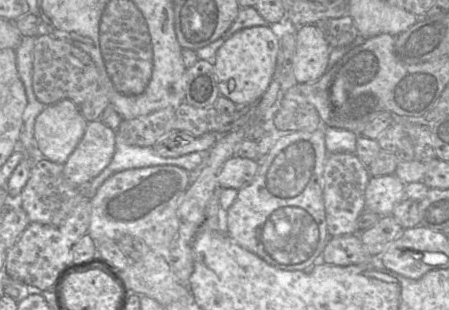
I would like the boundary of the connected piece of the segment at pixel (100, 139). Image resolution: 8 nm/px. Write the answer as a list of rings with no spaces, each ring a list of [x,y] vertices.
[[[100,120],[87,123],[85,133],[64,164],[67,179],[85,186],[111,162],[115,153],[116,131]]]

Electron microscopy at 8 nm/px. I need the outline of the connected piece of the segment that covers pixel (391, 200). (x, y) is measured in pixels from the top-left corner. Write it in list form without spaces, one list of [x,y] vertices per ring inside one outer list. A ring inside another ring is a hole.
[[[396,175],[370,177],[365,191],[366,209],[379,216],[391,215],[405,195],[405,185]]]

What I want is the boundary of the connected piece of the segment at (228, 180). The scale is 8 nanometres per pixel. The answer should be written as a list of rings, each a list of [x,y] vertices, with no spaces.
[[[232,156],[223,165],[218,176],[218,185],[220,188],[239,190],[253,181],[258,169],[256,160]]]

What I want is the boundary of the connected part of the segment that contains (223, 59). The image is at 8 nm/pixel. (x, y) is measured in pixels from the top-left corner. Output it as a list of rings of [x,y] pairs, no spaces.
[[[255,26],[235,32],[217,50],[214,75],[219,92],[237,106],[256,103],[268,89],[280,51],[280,31],[275,26]]]

